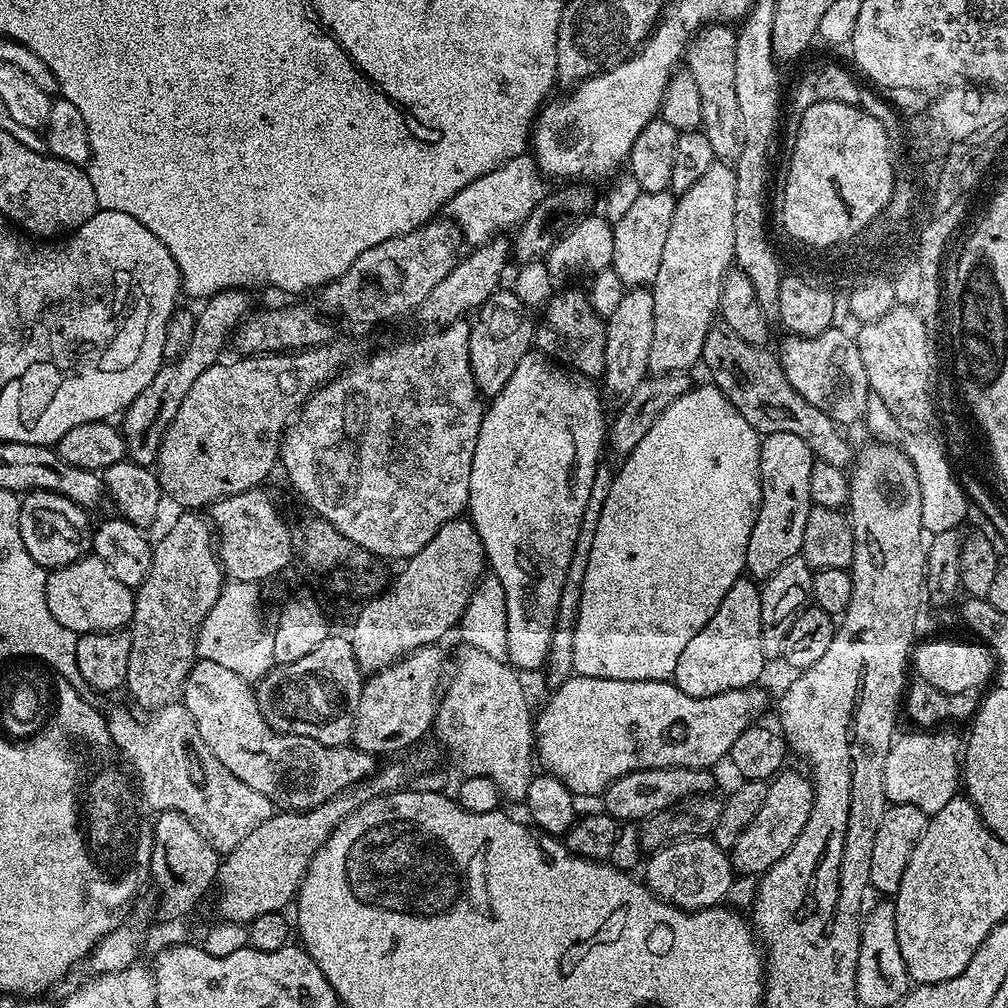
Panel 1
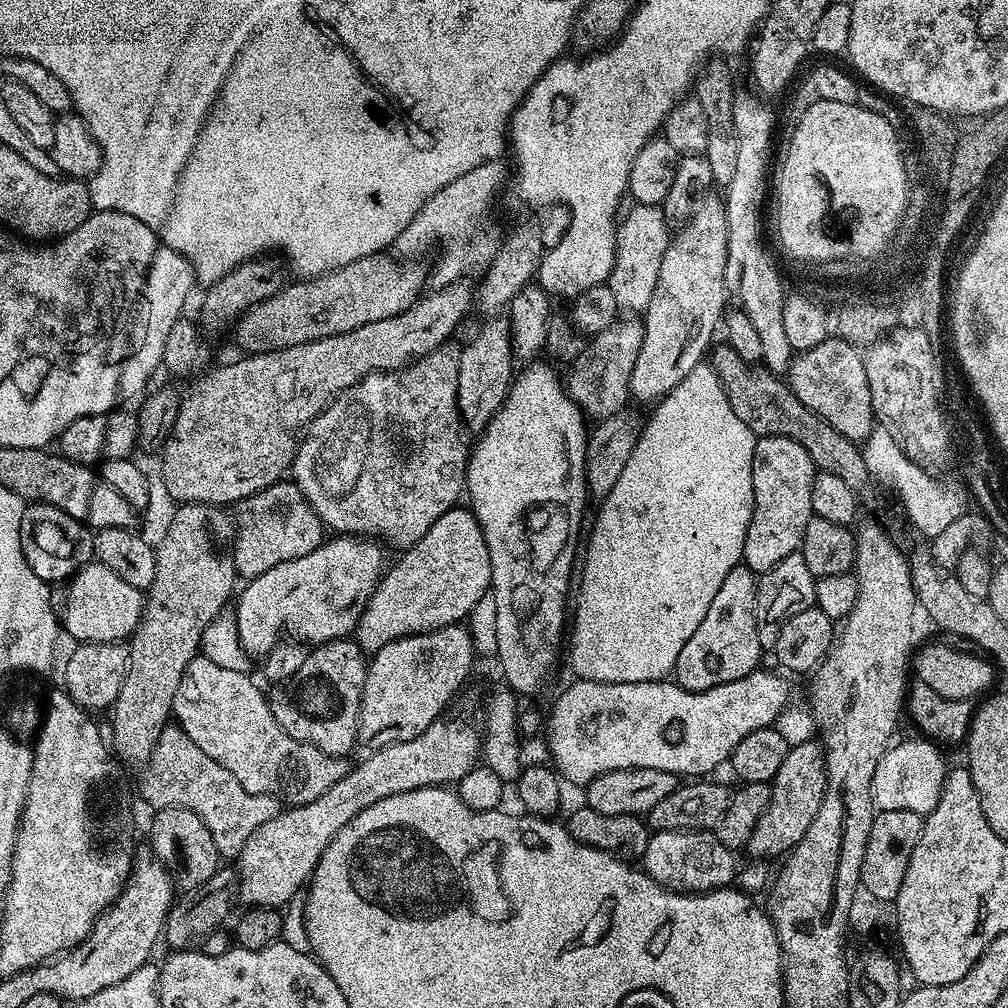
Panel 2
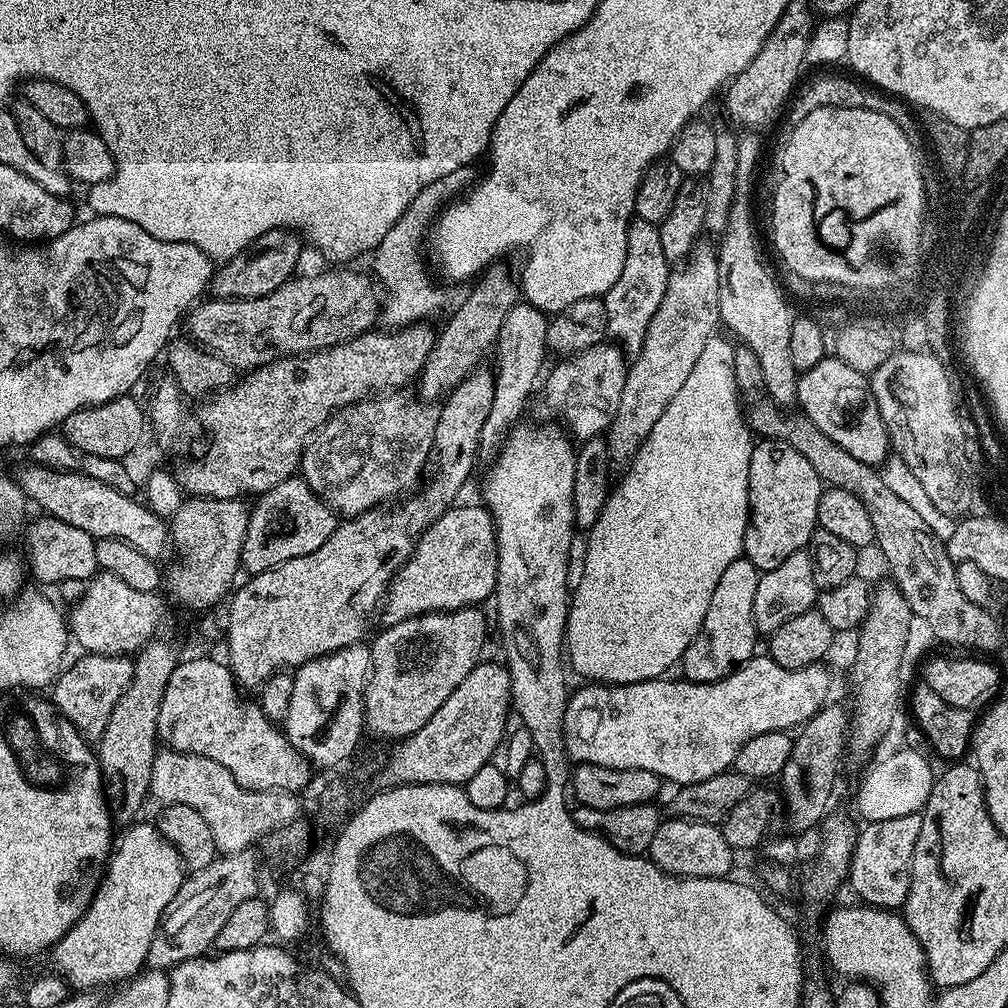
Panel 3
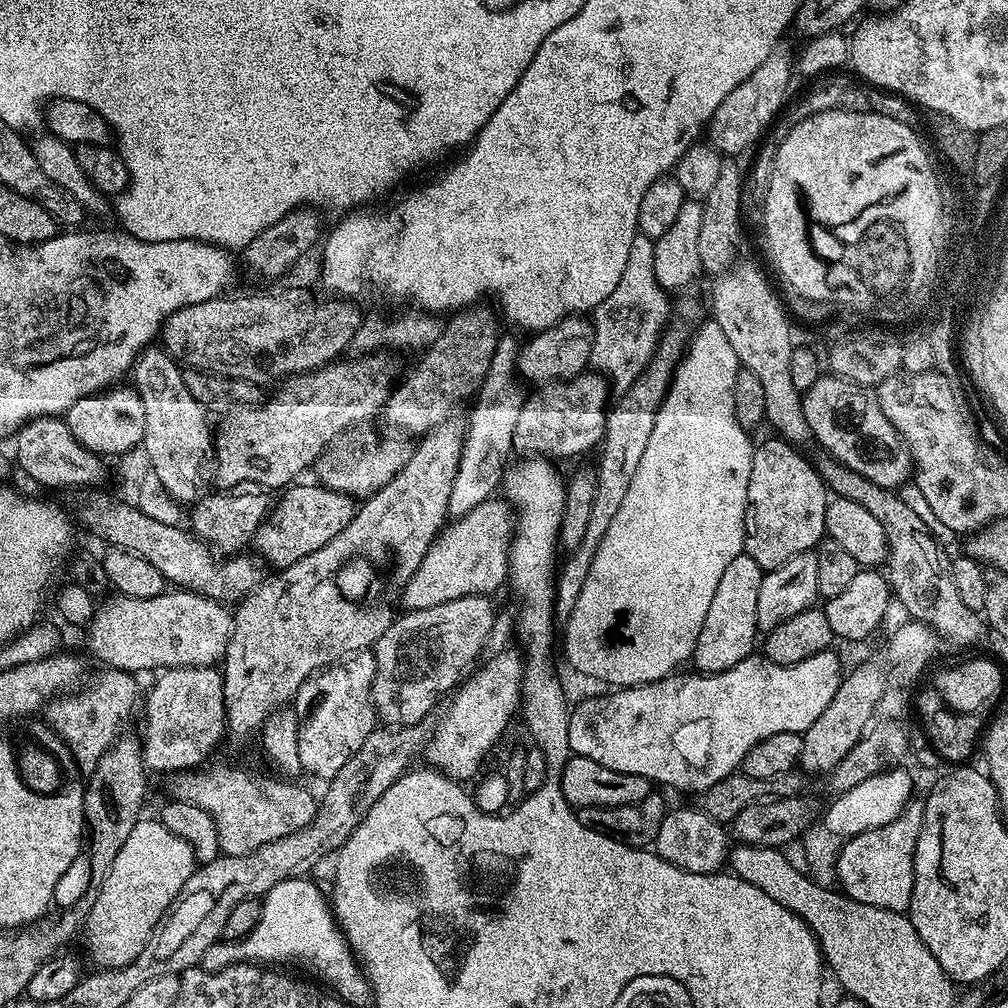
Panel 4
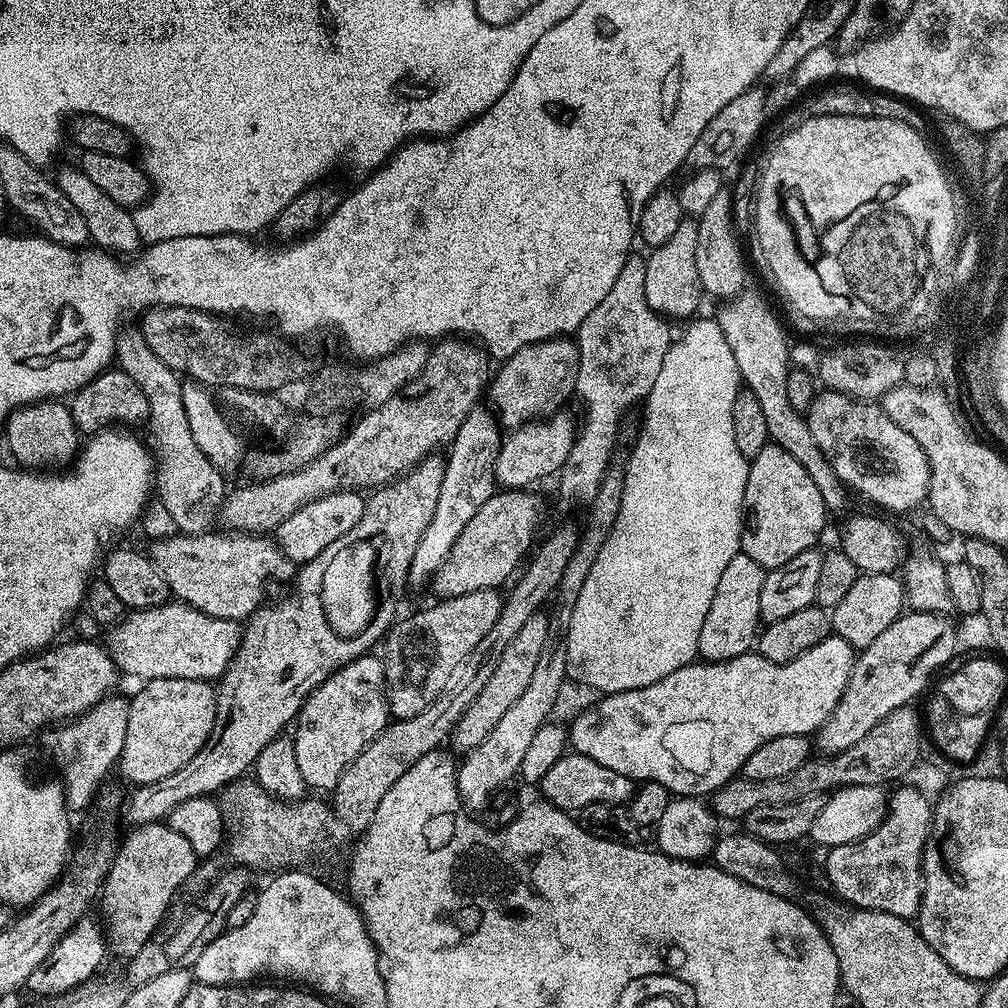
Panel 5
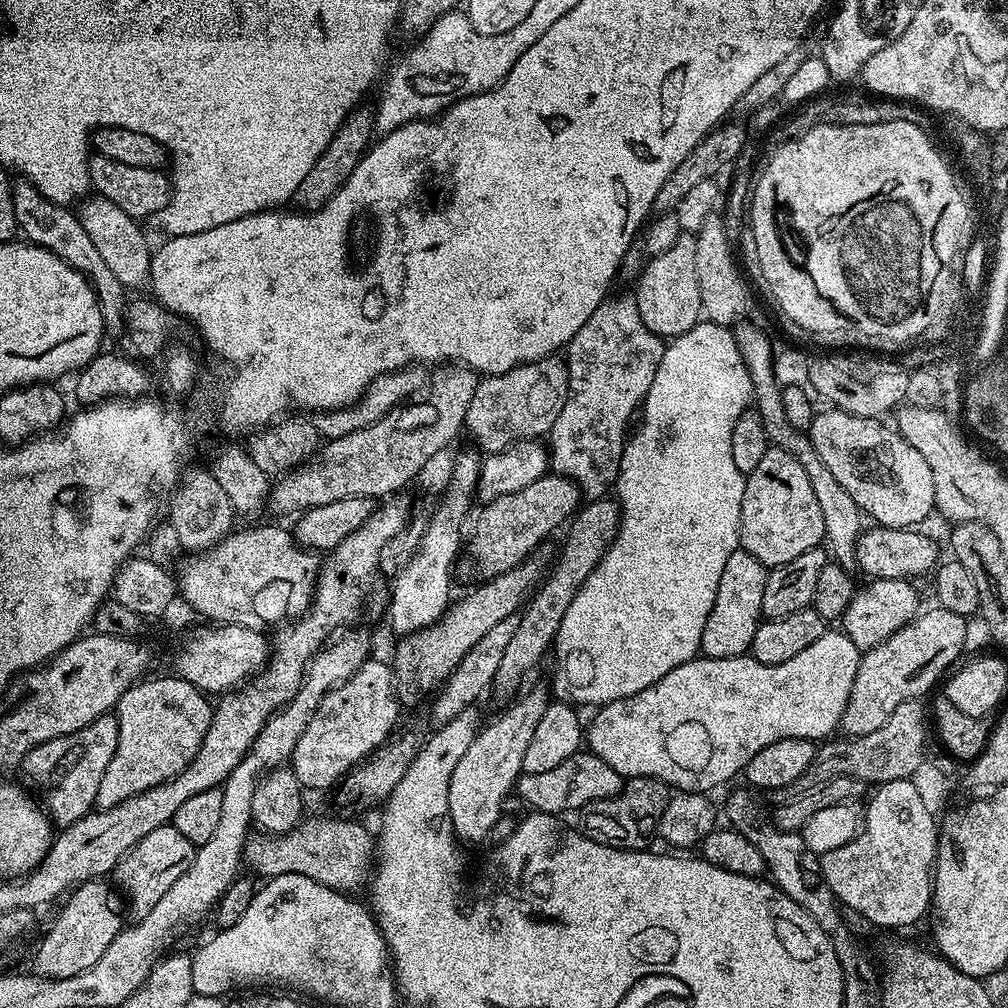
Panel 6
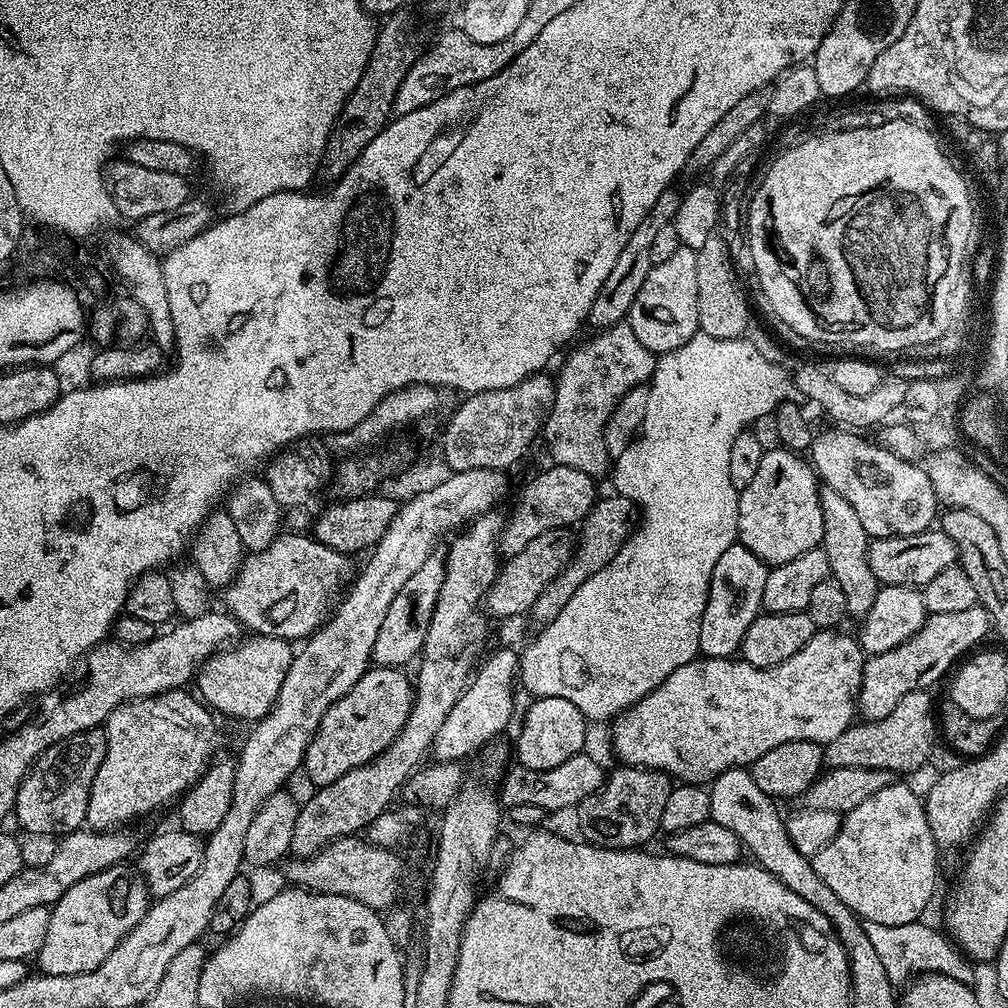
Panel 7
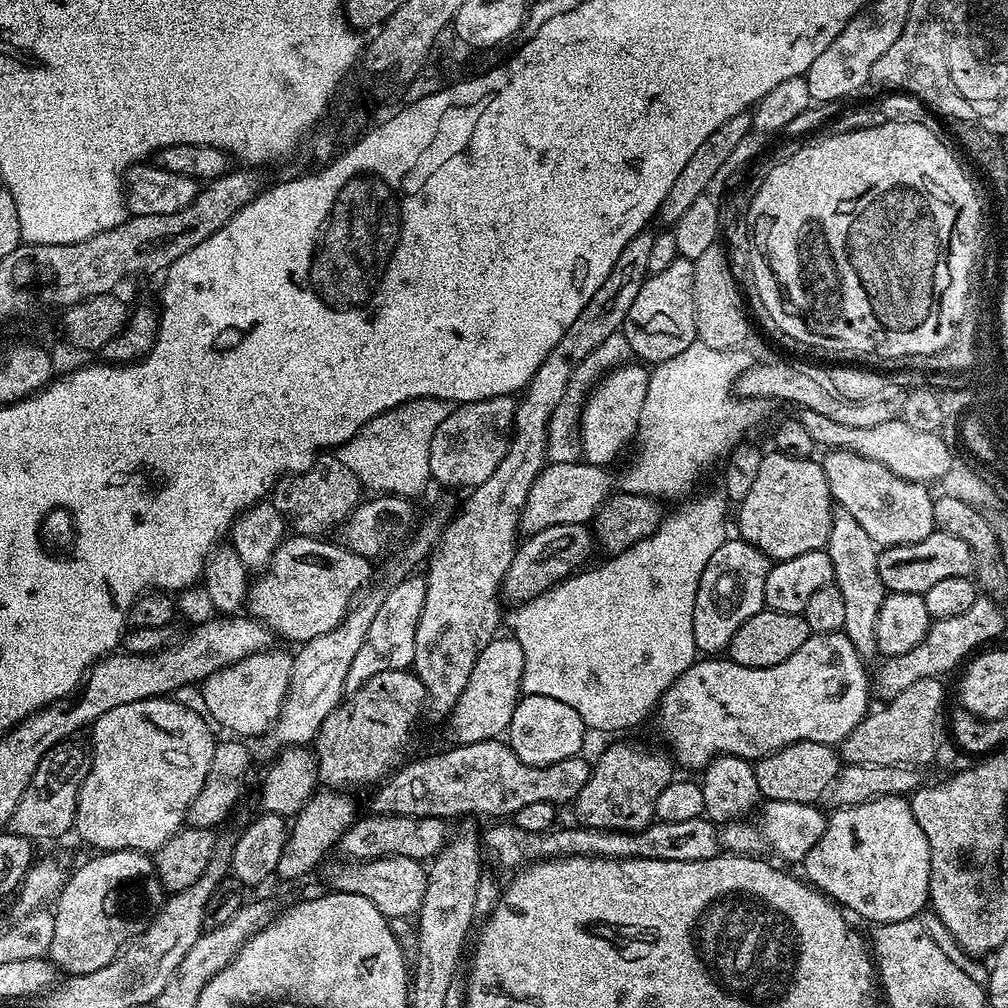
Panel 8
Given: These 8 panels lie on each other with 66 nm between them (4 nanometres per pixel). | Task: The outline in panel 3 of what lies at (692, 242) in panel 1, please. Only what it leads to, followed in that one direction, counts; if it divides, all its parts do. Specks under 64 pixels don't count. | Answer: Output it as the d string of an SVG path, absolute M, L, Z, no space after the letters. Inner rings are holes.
M703 244L697 245L692 255L683 261L681 268L684 268L681 272L673 271L669 275L661 305L626 374L626 386L622 386L622 402L606 436L613 465L627 466L632 463L650 430L654 430L654 422L662 418L674 394L678 394L686 378L690 378L690 370L694 370L694 362L698 362L702 350L706 350L706 342L721 327L722 265L717 253Z

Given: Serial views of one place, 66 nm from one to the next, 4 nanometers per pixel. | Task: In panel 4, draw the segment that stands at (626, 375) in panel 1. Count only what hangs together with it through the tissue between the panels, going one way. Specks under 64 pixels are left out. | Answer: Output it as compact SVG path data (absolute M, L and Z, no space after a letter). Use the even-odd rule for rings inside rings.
M585 370L578 376L572 377L570 380L557 380L551 384L546 384L535 389L533 396L529 395L521 406L521 412L518 416L517 426L514 429L513 453L519 454L524 458L557 458L556 456L580 456L583 452L588 452L597 447L604 439L604 429L608 427L608 413L610 411L610 399L608 400L608 392L610 393L610 384L607 379L595 370Z

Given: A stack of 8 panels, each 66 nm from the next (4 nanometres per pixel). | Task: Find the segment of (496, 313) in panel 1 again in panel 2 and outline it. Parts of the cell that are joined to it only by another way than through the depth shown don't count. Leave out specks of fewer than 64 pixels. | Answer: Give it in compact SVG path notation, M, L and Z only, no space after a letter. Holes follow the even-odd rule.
M488 318L483 323L480 333L458 352L460 361L456 409L460 412L463 427L468 427L473 434L483 432L484 427L492 421L492 415L508 397L508 390L514 379L512 330L509 321L504 318Z

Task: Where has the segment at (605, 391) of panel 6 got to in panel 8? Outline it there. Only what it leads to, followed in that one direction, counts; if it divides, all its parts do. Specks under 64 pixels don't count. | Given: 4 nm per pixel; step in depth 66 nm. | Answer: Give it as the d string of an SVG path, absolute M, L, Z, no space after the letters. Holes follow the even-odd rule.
M616 333L606 338L598 350L585 358L571 374L567 383L566 394L562 402L554 408L547 426L547 461L554 464L573 464L581 457L580 450L580 411L583 408L587 394L595 384L608 372L631 359L631 348L626 342L623 333Z

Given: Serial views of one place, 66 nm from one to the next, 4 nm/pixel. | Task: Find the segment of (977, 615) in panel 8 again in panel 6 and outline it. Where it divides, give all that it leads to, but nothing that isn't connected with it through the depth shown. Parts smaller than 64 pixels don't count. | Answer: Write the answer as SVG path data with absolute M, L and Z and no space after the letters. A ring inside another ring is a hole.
M932 606L929 612L917 612L909 624L890 634L886 642L863 653L858 674L854 674L854 686L850 686L850 698L840 719L839 731L845 737L870 734L870 730L883 726L886 718L890 718L890 714L894 714L902 702L927 697L936 679L940 675L943 677L957 663L956 655L968 640L968 624L965 617Z

